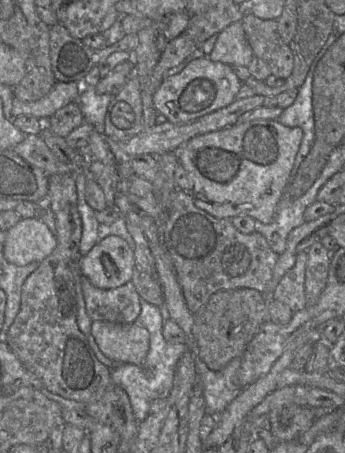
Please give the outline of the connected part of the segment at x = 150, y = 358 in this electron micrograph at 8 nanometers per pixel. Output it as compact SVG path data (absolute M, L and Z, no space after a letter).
M142 300L141 313L135 323L143 326L150 334L150 346L146 358L140 365L120 363L110 370L112 381L126 393L138 422L147 418L153 401L165 399L170 395L177 363L188 349L185 344L171 344L165 340L162 334L165 321L164 318L162 320L162 311L159 307Z

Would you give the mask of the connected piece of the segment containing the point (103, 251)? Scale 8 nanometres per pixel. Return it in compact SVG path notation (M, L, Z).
M112 236L99 241L80 259L77 267L95 287L115 289L130 283L134 252L123 239Z

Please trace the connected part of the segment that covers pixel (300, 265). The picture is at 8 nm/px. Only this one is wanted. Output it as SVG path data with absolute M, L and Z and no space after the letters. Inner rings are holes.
M305 252L296 255L293 266L286 271L272 294L274 300L286 304L294 313L308 308L303 287L306 257Z

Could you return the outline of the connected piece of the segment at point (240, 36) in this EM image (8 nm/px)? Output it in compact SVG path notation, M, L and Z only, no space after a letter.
M240 22L231 24L217 35L214 47L208 56L216 63L247 68L254 57Z

